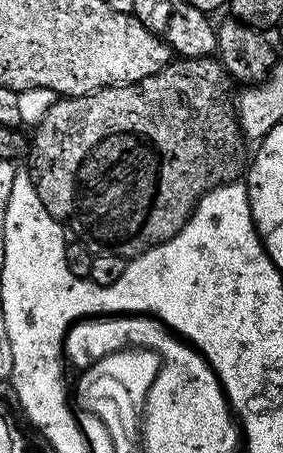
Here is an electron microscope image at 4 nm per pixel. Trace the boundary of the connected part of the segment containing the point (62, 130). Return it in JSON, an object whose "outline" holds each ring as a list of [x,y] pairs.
{"outline":[[[179,57],[157,73],[136,83],[119,83],[116,87],[102,87],[100,91],[91,91],[88,95],[69,95],[56,98],[49,113],[42,115],[36,122],[39,124],[36,125],[35,135],[33,131],[33,138],[29,143],[29,160],[31,159],[29,174],[31,182],[37,189],[37,197],[41,197],[41,205],[45,205],[45,209],[49,209],[49,213],[55,219],[69,227],[71,223],[73,230],[80,231],[84,235],[79,234],[84,240],[90,241],[95,247],[99,246],[96,248],[114,255],[124,257],[144,255],[149,248],[169,241],[187,224],[196,205],[199,204],[201,196],[208,195],[214,187],[220,187],[223,183],[236,182],[244,170],[243,143],[245,144],[245,137],[237,122],[232,95],[231,99],[229,97],[231,86],[233,86],[232,80],[218,58],[184,59]]]}

